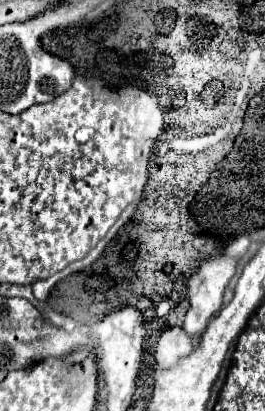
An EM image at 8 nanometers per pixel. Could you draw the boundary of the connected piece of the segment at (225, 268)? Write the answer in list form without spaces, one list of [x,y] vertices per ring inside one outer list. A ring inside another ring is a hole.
[[[215,256],[209,260],[203,260],[197,274],[193,274],[187,282],[189,288],[189,312],[183,322],[183,330],[189,338],[199,340],[205,332],[207,324],[215,316],[215,312],[221,310],[223,290],[231,276],[235,274],[237,260]]]

